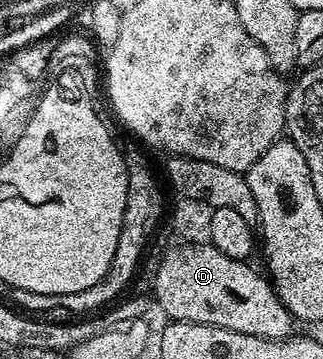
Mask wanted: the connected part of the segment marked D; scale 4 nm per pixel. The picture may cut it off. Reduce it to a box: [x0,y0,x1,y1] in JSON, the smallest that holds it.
[156,243,293,341]

